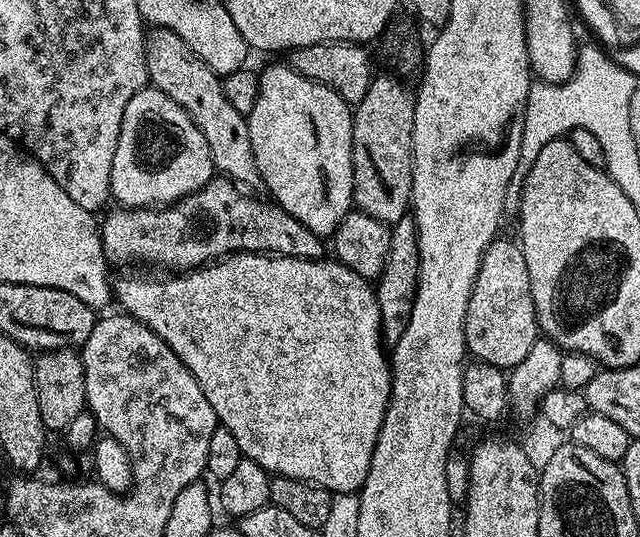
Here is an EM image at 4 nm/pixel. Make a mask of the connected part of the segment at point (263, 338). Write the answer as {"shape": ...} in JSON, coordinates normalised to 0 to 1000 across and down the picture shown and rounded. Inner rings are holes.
{"shape":[[[361,473],[339,488],[313,495],[295,507],[278,507],[270,514],[233,518],[228,510],[197,510],[180,523],[175,547],[189,575],[203,590],[219,596],[238,618],[244,618],[281,663],[284,676],[306,700],[313,730],[325,737],[331,767],[341,784],[375,827],[380,847],[406,864],[428,886],[461,890],[491,898],[508,912],[527,920],[550,920],[564,914],[581,864],[581,842],[588,834],[591,806],[600,782],[600,767],[609,750],[609,676],[597,633],[597,598],[586,534],[567,512],[527,484],[492,484],[489,480],[450,480],[419,473]]]}

